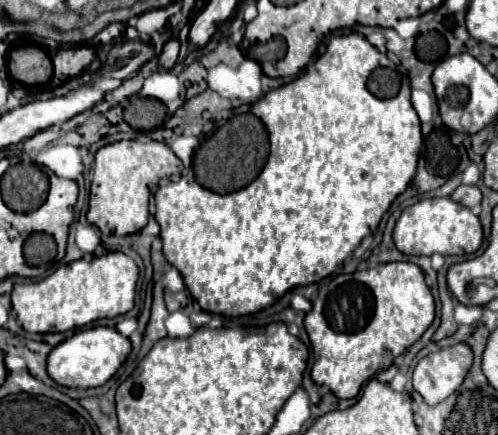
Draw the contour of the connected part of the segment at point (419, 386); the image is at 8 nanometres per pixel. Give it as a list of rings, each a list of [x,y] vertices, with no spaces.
[[[454,345],[420,359],[412,383],[428,405],[438,405],[454,393],[472,365],[472,351],[466,345]]]

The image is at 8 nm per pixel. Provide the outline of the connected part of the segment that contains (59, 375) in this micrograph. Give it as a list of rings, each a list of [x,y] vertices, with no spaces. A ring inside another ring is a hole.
[[[110,327],[84,329],[84,331],[74,333],[66,341],[58,343],[50,351],[50,355],[48,355],[48,375],[58,385],[72,387],[72,389],[100,387],[118,371],[118,367],[126,361],[128,353],[130,353],[130,341],[126,337],[122,337],[116,329],[110,329]]]

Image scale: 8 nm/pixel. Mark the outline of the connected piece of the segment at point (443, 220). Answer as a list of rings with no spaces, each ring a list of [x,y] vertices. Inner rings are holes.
[[[450,197],[422,199],[402,211],[392,239],[396,249],[406,255],[470,255],[476,253],[482,245],[482,225],[468,207],[452,201]]]

